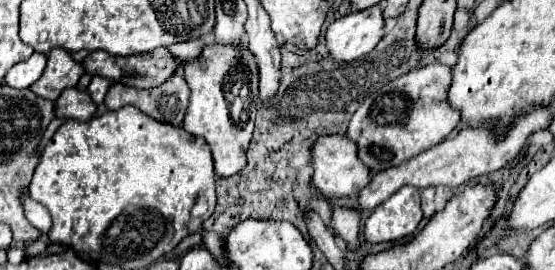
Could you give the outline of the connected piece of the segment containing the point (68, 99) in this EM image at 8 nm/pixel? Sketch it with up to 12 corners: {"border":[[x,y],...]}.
{"border":[[66,89],[56,101],[56,117],[88,121],[96,113],[90,95]]}

